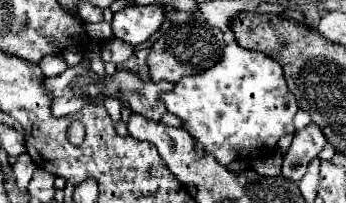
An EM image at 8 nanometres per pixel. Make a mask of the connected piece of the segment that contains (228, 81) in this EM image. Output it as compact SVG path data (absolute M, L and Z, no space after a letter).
M227 43L227 45L225 45L225 51L221 53L221 63L215 63L209 71L203 71L203 73L197 73L197 75L185 75L185 79L181 79L181 81L177 81L177 83L173 85L173 91L161 93L159 99L165 103L165 107L167 107L169 113L177 115L177 117L183 121L183 129L185 129L185 131L193 137L193 141L195 141L195 149L197 149L201 155L203 155L203 153L213 155L219 163L231 163L231 161L235 161L235 159L257 159L257 157L273 151L273 149L277 147L277 141L279 141L283 135L295 133L293 117L295 117L295 113L297 113L297 109L299 109L297 99L295 99L293 93L287 89L287 83L285 83L285 77L283 77L283 71L281 71L279 63L273 61L273 59L269 59L267 55L261 55L259 51L243 49L243 47L239 47L237 43Z

